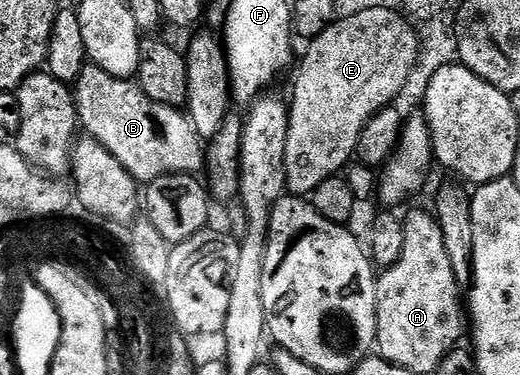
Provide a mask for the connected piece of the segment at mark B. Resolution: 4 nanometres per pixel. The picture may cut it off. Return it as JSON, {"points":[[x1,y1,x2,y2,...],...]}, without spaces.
{"points":[[88,63,74,81,73,95,82,131,101,142,136,182,150,182,174,172,204,171,205,141,197,134,191,117,186,111,149,98,134,79,122,80]]}

